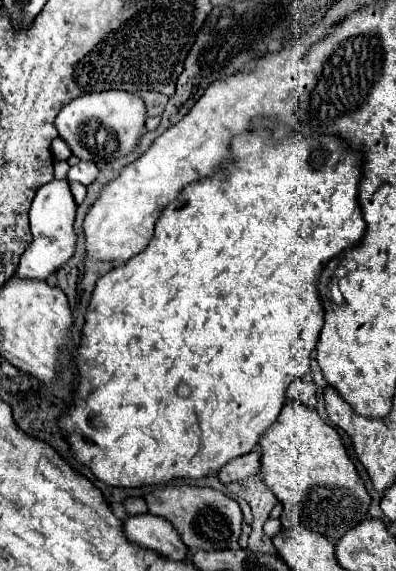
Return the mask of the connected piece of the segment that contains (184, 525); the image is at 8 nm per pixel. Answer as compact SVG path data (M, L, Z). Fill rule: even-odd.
M170 485L144 495L144 501L148 505L148 513L164 517L174 525L182 543L186 543L190 551L234 549L238 545L242 529L242 511L234 499L216 489L196 485Z

